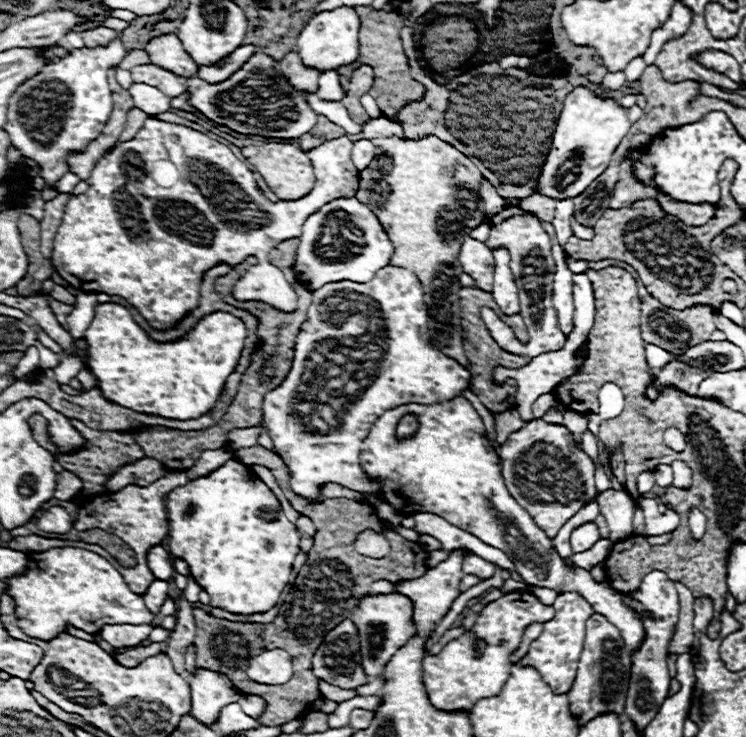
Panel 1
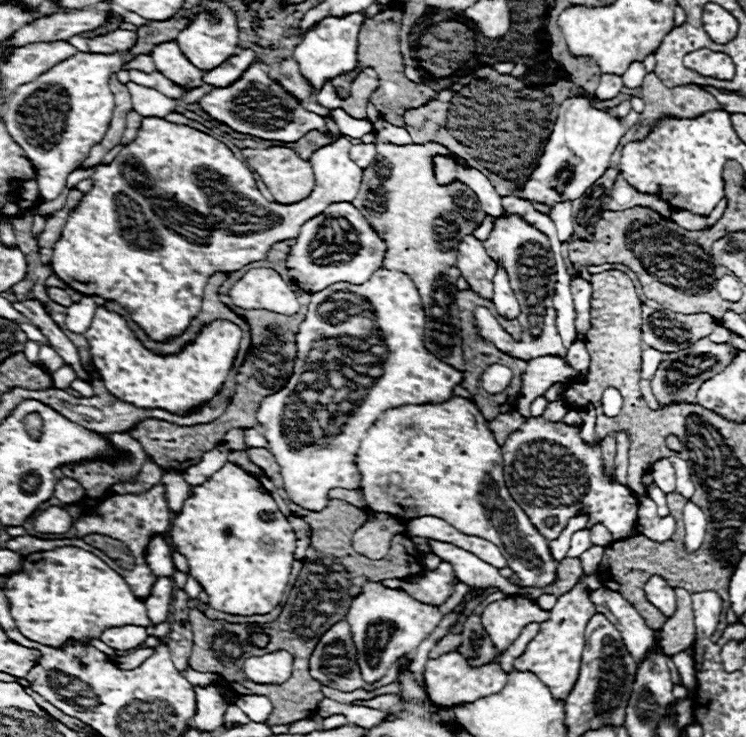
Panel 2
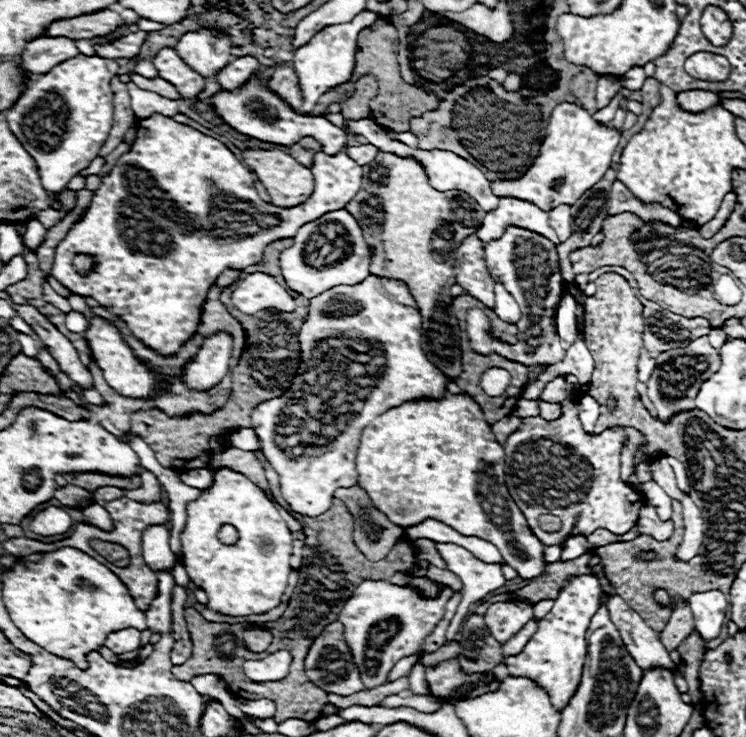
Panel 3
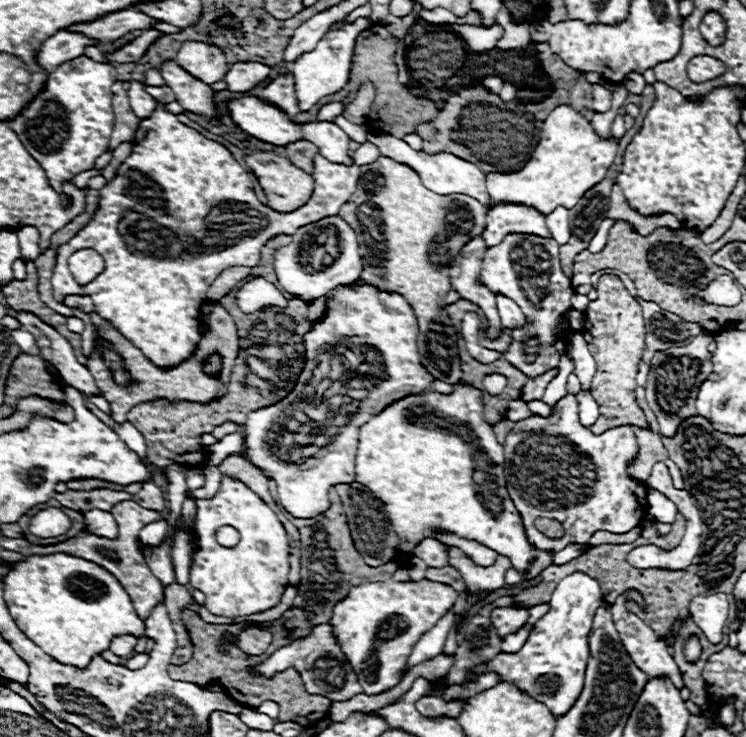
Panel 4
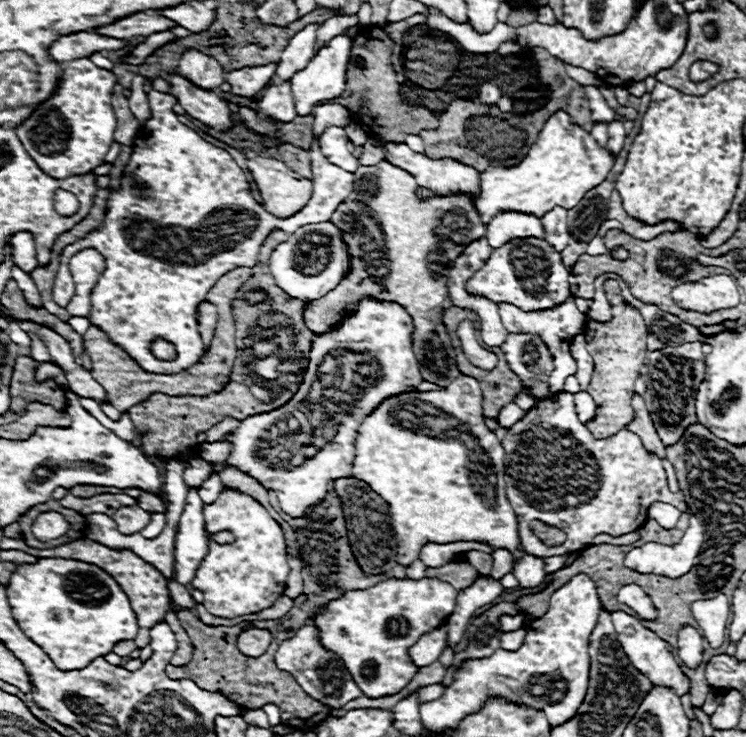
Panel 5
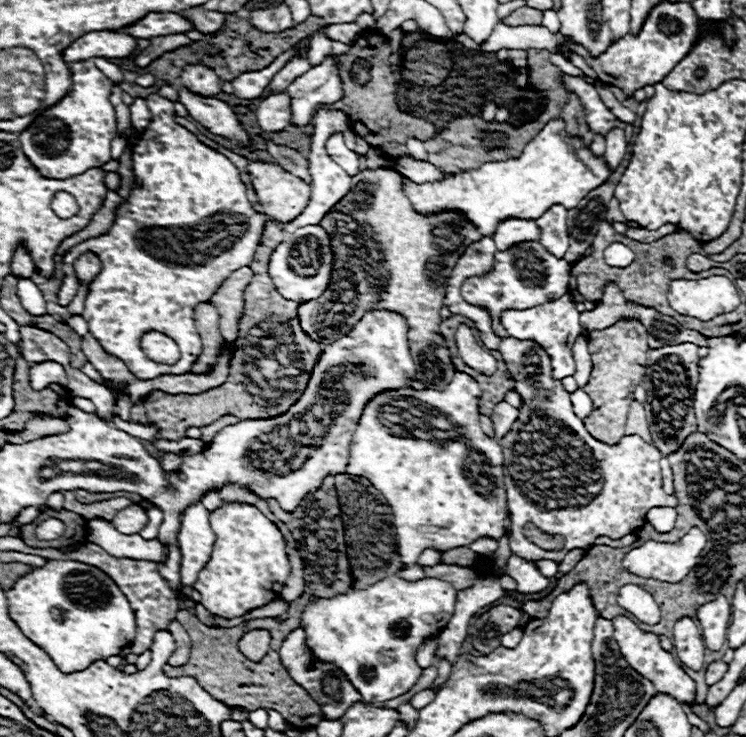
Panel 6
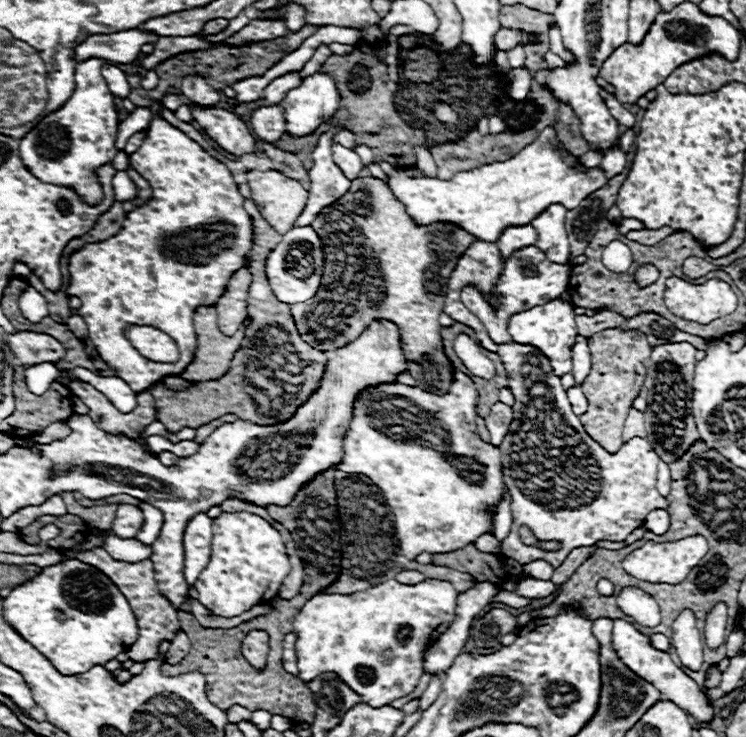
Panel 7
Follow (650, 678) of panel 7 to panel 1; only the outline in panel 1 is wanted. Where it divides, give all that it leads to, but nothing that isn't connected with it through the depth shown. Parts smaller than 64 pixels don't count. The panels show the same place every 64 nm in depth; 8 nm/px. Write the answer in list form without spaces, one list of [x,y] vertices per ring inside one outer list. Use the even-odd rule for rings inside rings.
[[[456,396],[442,404],[404,404],[388,410],[376,420],[368,434],[360,452],[360,466],[368,476],[380,480],[378,494],[366,498],[370,504],[380,500],[388,502],[400,514],[430,512],[442,516],[460,530],[502,550],[514,562],[524,584],[558,592],[580,590],[592,608],[620,630],[630,652],[642,646],[646,632],[640,614],[606,582],[594,582],[582,568],[568,570],[564,558],[552,548],[552,540],[546,538],[546,534],[532,522],[532,516],[510,496],[502,480],[500,456],[488,440],[482,418],[466,398]],[[404,414],[416,414],[418,430],[412,436],[398,440],[394,432]]]

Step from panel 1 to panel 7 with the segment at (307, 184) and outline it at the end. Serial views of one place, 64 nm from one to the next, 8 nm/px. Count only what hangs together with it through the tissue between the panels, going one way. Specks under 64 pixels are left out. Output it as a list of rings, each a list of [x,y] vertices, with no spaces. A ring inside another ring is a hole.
[[[250,170],[246,174],[250,194],[262,218],[278,232],[286,234],[306,206],[308,192],[276,170]]]

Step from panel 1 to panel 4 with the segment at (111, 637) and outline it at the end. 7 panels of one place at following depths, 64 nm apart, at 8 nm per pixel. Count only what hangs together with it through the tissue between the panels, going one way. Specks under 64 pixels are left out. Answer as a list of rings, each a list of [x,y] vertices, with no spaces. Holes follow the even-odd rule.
[[[120,636],[120,638],[114,638],[112,644],[110,644],[110,650],[116,654],[116,656],[126,656],[134,650],[138,638],[136,636]]]

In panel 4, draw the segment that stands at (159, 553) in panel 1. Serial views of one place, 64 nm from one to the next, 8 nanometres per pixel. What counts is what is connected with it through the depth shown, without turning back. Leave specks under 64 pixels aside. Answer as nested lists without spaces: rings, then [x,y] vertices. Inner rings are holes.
[[[160,518],[160,520],[148,524],[148,526],[144,526],[144,528],[140,530],[140,540],[142,540],[144,544],[156,546],[156,544],[162,542],[164,534],[166,534],[166,520]]]

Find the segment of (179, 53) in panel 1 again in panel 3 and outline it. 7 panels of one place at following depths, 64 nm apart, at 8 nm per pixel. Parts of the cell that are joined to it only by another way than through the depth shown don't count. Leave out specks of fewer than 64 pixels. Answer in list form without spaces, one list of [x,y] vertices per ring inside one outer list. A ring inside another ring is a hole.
[[[160,50],[160,54],[154,58],[154,66],[160,72],[160,78],[168,80],[170,84],[176,86],[176,90],[180,92],[180,98],[190,100],[190,102],[198,102],[198,94],[204,90],[206,80],[192,72],[176,54],[176,50]]]

